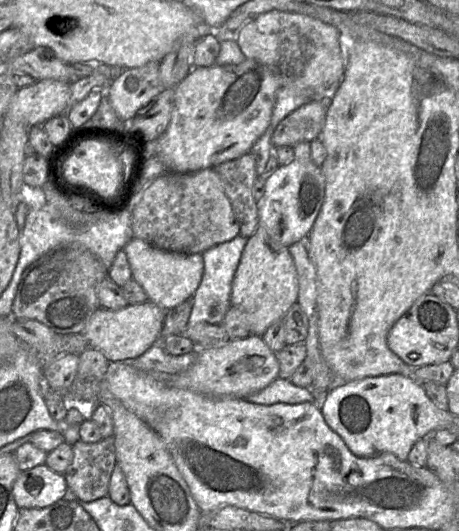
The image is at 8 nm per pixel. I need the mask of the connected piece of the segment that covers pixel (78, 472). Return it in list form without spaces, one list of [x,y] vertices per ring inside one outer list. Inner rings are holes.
[[[113,437],[92,444],[78,440],[71,447],[73,460],[63,474],[67,489],[84,502],[107,496],[116,466]]]

